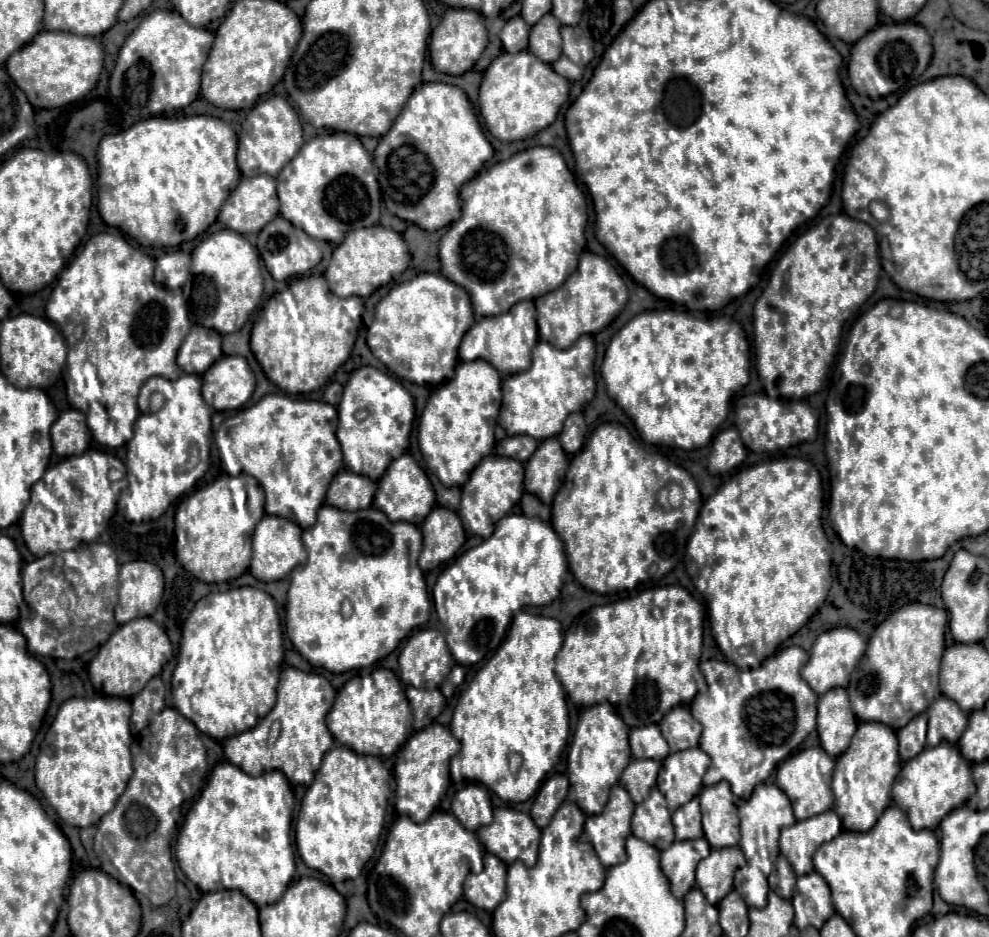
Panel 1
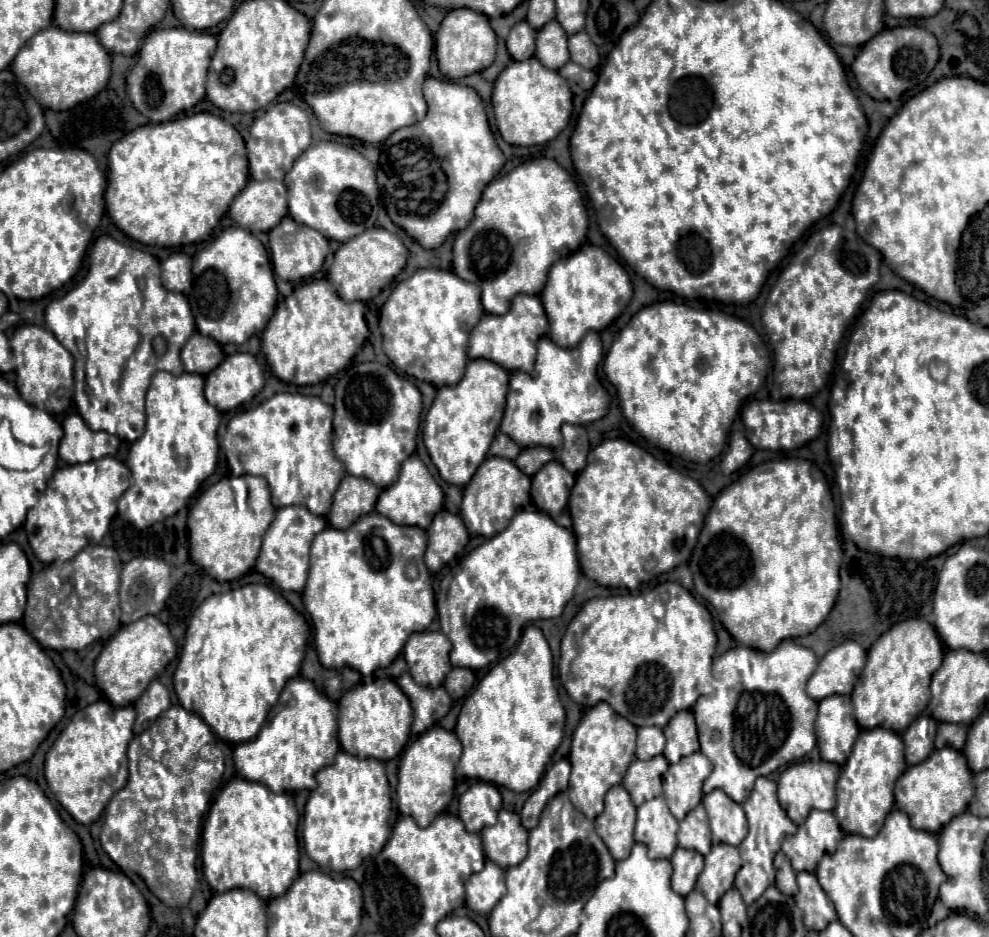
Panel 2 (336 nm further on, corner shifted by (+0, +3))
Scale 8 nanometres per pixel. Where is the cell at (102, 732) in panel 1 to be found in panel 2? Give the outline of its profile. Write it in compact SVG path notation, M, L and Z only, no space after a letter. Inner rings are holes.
M97 700L97 702L89 704L89 706L85 706L83 710L79 710L71 718L71 722L59 734L59 738L55 740L51 750L45 754L45 778L47 778L47 784L49 784L51 792L55 794L55 798L59 800L59 804L79 824L89 826L91 822L95 822L101 816L103 808L107 806L109 798L127 784L127 746L129 746L129 742L133 738L133 722L135 722L133 706L113 708L113 704L109 704L107 700Z

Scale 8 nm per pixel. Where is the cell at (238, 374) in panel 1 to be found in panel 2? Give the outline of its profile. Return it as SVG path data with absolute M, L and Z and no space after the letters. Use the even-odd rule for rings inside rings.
M235 352L205 376L205 398L219 412L225 412L249 402L263 384L263 372L255 356Z

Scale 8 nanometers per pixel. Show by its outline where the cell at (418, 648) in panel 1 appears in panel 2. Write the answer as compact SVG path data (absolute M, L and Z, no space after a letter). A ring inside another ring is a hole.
M415 632L409 636L403 656L409 666L409 674L417 684L437 688L443 684L451 670L449 652L453 644L443 632Z

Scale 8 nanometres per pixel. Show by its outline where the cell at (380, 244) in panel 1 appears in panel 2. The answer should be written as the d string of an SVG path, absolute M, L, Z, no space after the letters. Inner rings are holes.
M369 228L361 236L341 244L335 252L333 266L329 268L329 282L335 286L337 294L345 302L353 300L369 300L375 298L405 266L407 262L407 248L403 246L397 234L391 234L385 228Z

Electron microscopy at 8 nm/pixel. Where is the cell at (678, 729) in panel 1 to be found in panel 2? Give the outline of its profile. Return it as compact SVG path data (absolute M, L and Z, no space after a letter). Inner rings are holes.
M691 710L677 712L673 716L673 720L669 720L669 724L663 728L663 732L665 732L665 738L667 738L667 746L663 750L663 756L671 764L675 764L683 756L689 756L689 754L699 750L697 726L695 726Z

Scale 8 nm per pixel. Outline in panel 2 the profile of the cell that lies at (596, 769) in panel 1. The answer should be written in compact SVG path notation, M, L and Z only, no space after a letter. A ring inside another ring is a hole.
M605 702L589 708L579 726L573 732L569 762L569 798L577 810L581 810L589 820L595 820L603 812L603 798L609 788L621 784L631 760L635 758L635 726L629 724L623 716L617 716L613 708Z

